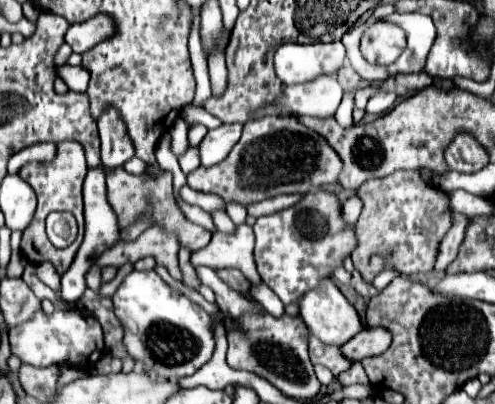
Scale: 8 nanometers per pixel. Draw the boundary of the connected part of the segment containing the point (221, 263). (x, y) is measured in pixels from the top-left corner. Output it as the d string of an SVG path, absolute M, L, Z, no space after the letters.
M242 223L236 225L236 233L216 231L208 247L192 253L192 265L208 265L214 269L240 269L246 279L256 285L260 275L254 265L254 233L252 227Z

